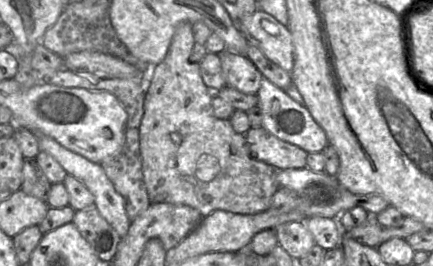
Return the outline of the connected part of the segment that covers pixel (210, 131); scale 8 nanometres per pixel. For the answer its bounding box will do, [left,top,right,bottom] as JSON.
[139,22,280,217]

